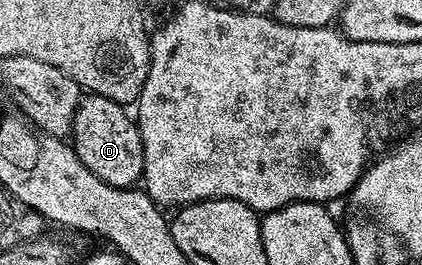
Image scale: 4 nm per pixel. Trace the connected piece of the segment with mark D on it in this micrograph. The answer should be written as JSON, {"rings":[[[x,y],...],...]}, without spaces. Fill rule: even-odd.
{"rings":[[[82,95],[75,110],[71,143],[77,157],[105,184],[112,188],[131,188],[142,179],[143,142],[134,117],[127,113],[126,105],[116,104],[111,98]]]}

